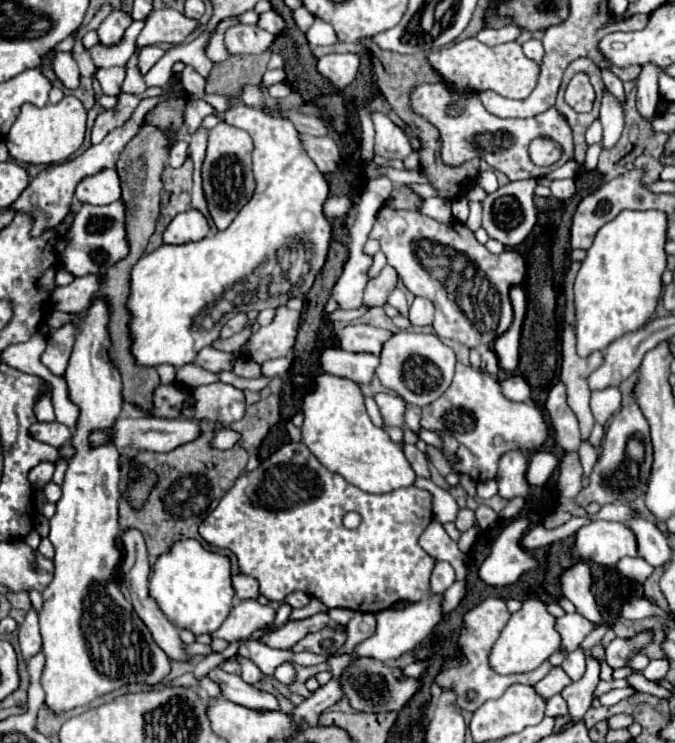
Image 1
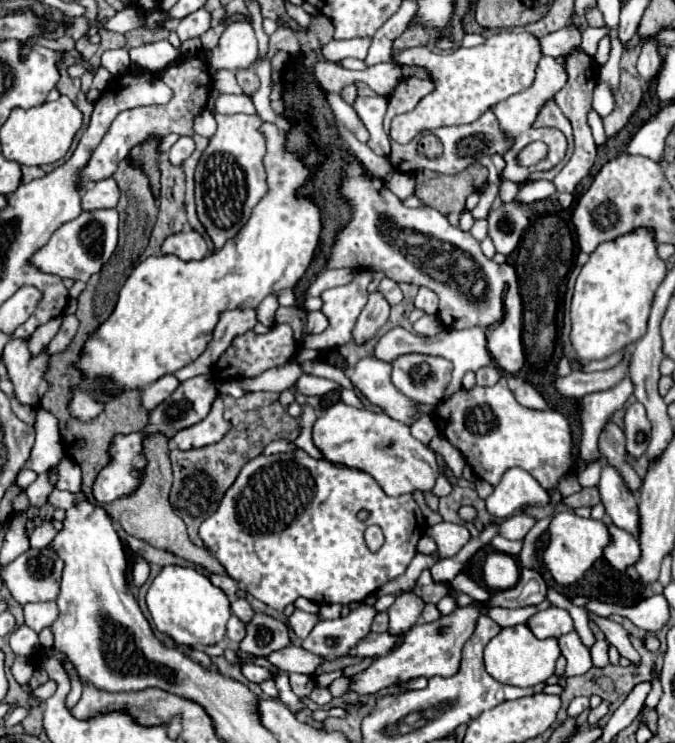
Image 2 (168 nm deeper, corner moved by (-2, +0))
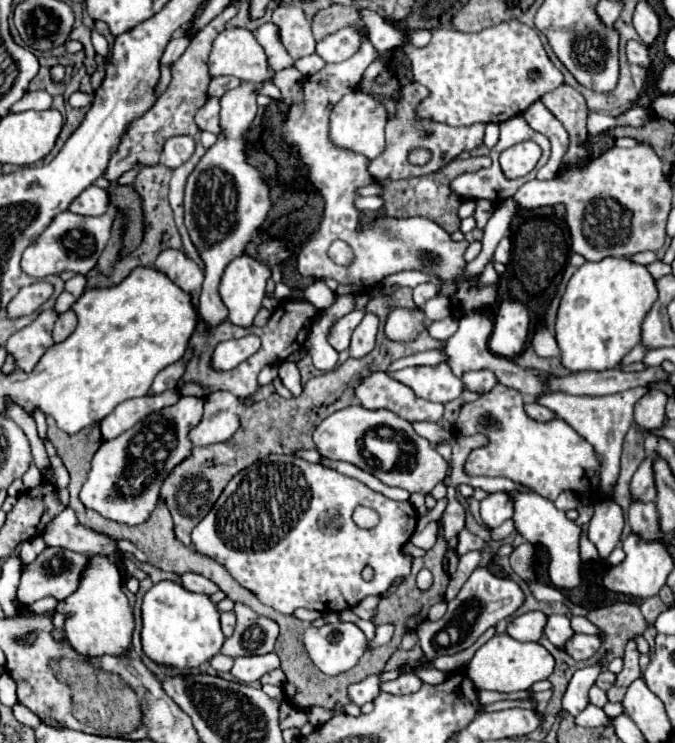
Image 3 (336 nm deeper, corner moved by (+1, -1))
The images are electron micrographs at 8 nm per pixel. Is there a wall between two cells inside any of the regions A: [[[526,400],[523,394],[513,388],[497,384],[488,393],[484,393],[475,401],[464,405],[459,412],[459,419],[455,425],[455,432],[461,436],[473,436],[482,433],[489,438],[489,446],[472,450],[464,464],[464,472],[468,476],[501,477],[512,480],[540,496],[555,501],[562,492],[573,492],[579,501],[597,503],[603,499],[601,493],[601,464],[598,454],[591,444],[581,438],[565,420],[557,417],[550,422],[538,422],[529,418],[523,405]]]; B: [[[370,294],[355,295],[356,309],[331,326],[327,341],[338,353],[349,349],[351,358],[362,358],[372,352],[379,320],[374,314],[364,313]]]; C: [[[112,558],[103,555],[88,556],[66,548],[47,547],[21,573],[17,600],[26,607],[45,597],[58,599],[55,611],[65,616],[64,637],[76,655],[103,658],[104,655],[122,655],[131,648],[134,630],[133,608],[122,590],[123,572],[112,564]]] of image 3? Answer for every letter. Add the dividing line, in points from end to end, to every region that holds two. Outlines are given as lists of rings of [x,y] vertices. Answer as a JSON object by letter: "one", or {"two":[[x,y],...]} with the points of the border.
{"A":"one","B":{"two":[[365,313],[351,333],[349,348]]},"C":{"two":[[91,556],[80,574],[76,589],[59,601]]}}

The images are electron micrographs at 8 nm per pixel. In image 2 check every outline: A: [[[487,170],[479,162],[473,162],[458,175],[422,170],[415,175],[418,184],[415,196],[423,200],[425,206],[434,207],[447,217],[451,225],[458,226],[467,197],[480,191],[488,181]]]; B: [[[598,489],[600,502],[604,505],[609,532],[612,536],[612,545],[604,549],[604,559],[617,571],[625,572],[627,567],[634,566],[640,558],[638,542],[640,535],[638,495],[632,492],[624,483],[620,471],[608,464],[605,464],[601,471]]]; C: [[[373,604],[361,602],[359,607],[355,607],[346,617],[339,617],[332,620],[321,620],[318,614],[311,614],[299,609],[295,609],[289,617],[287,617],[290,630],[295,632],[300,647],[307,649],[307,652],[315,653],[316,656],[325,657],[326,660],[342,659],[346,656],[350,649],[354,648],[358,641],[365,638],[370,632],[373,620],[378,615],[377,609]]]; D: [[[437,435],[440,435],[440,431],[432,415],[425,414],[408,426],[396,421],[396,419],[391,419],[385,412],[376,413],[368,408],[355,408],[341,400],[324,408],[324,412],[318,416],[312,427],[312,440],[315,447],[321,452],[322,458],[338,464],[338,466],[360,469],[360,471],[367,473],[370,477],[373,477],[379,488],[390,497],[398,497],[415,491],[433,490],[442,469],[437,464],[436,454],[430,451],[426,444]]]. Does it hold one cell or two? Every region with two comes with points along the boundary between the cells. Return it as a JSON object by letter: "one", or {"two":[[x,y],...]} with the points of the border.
{"A":"one","B":{"two":[[608,521],[625,529],[637,540]]},"C":{"two":[[319,619],[306,637],[299,641]]},"D":{"two":[[410,426],[409,431],[425,444]]}}

